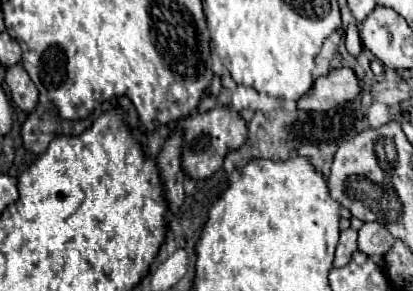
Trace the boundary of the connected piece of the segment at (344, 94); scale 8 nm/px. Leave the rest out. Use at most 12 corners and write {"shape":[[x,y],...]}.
{"shape":[[355,70],[315,80],[301,110],[331,110],[359,96]]}

